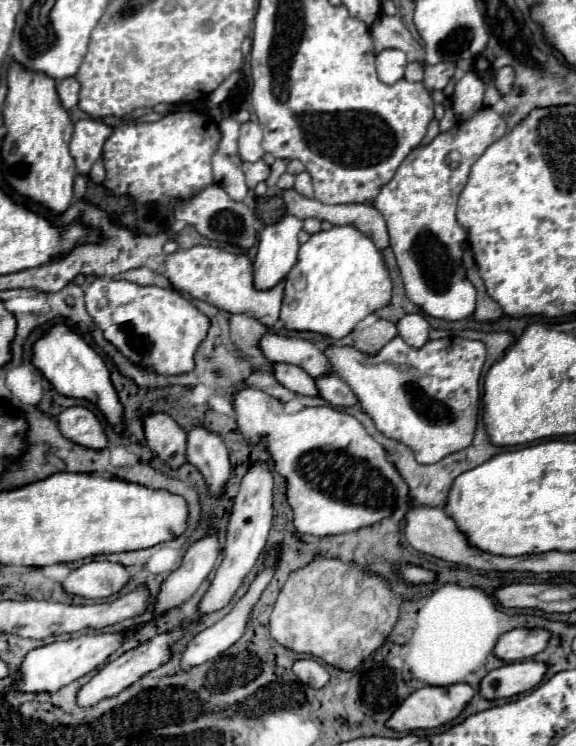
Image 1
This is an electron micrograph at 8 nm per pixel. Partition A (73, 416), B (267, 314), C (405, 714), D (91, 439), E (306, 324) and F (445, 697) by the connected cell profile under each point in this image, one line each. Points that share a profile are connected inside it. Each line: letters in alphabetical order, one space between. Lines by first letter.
A D
B
C F
E

